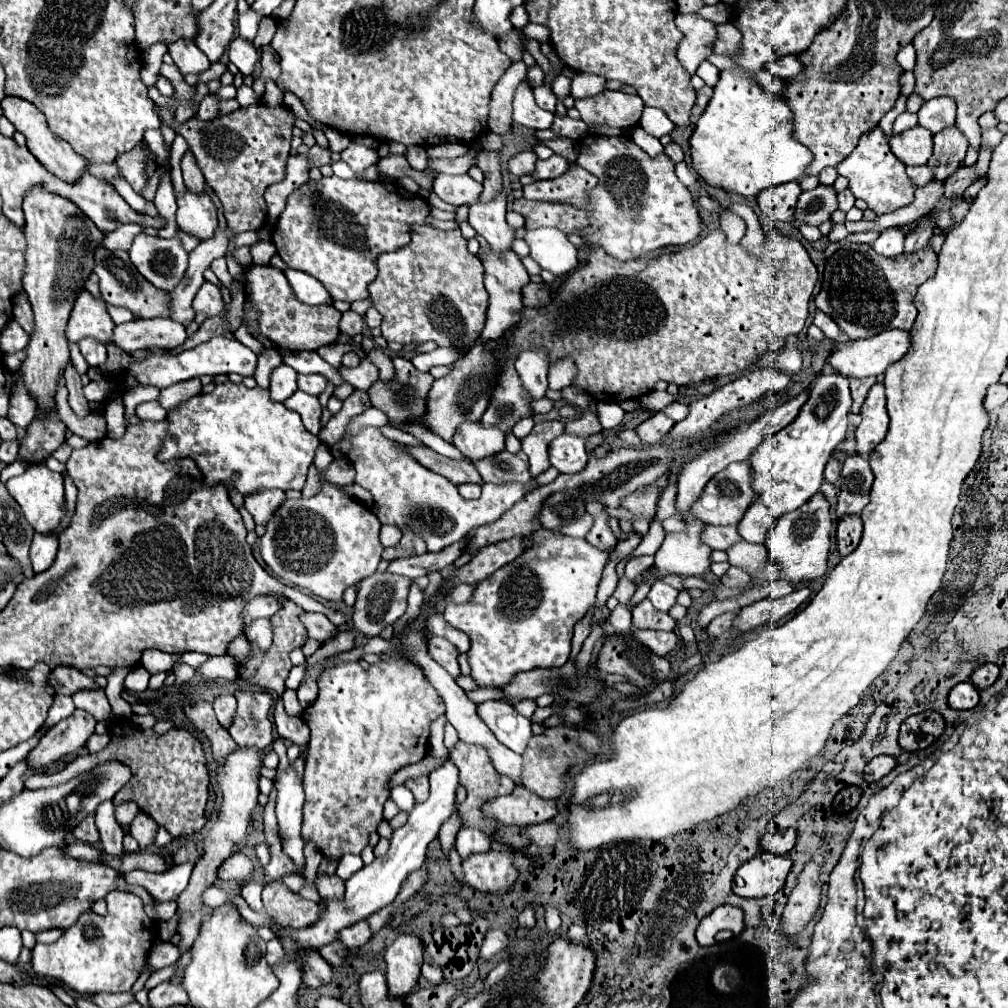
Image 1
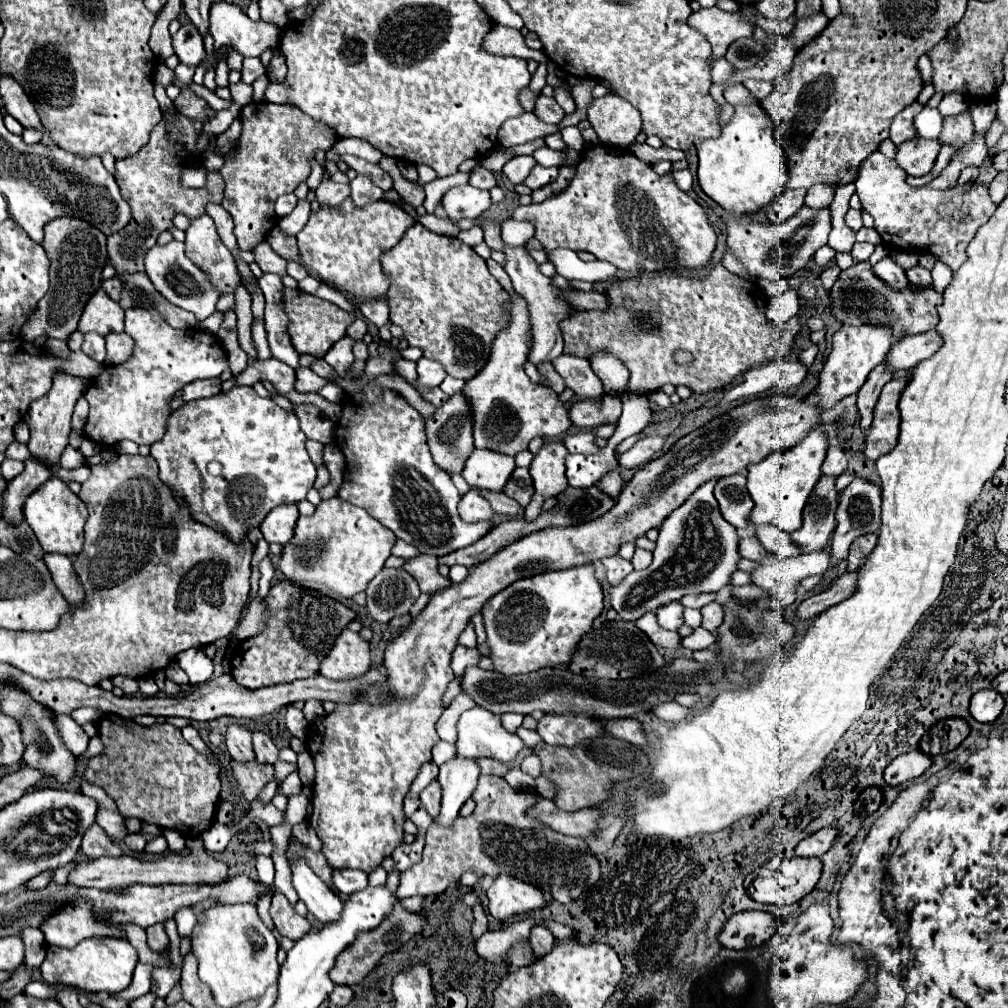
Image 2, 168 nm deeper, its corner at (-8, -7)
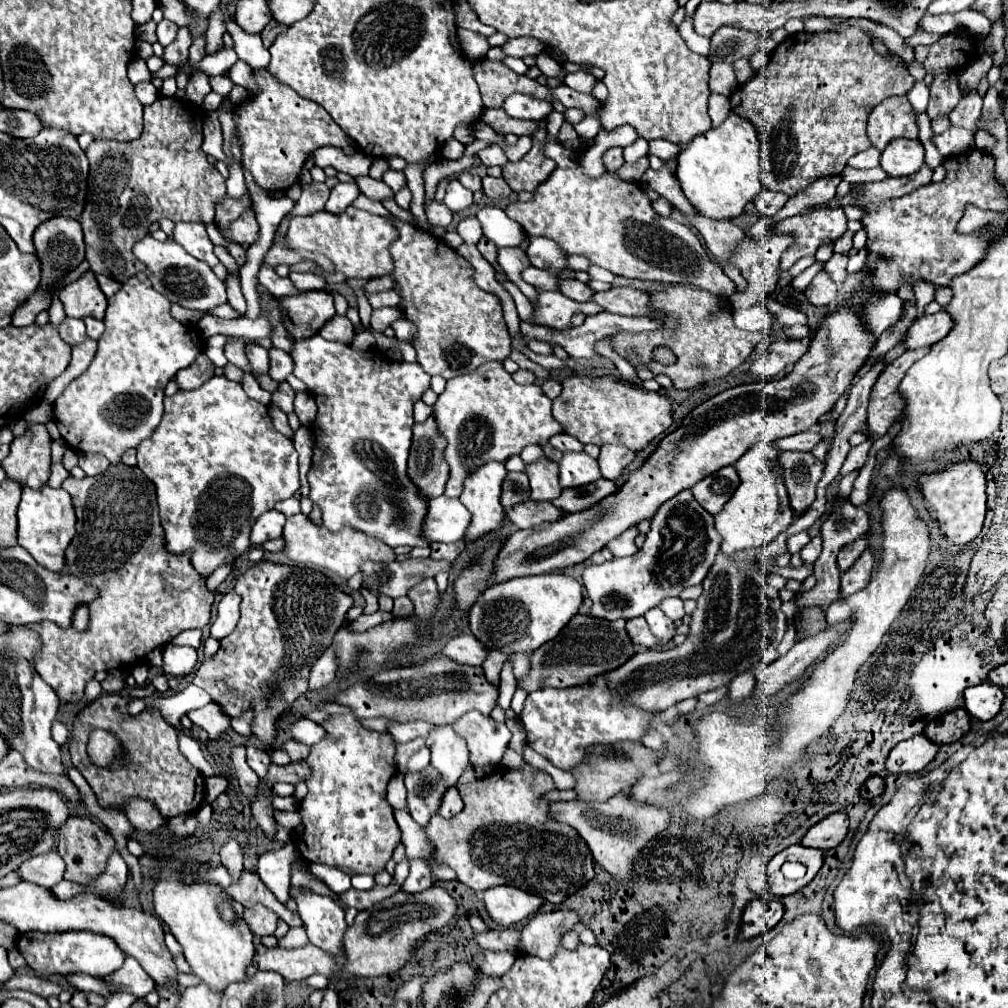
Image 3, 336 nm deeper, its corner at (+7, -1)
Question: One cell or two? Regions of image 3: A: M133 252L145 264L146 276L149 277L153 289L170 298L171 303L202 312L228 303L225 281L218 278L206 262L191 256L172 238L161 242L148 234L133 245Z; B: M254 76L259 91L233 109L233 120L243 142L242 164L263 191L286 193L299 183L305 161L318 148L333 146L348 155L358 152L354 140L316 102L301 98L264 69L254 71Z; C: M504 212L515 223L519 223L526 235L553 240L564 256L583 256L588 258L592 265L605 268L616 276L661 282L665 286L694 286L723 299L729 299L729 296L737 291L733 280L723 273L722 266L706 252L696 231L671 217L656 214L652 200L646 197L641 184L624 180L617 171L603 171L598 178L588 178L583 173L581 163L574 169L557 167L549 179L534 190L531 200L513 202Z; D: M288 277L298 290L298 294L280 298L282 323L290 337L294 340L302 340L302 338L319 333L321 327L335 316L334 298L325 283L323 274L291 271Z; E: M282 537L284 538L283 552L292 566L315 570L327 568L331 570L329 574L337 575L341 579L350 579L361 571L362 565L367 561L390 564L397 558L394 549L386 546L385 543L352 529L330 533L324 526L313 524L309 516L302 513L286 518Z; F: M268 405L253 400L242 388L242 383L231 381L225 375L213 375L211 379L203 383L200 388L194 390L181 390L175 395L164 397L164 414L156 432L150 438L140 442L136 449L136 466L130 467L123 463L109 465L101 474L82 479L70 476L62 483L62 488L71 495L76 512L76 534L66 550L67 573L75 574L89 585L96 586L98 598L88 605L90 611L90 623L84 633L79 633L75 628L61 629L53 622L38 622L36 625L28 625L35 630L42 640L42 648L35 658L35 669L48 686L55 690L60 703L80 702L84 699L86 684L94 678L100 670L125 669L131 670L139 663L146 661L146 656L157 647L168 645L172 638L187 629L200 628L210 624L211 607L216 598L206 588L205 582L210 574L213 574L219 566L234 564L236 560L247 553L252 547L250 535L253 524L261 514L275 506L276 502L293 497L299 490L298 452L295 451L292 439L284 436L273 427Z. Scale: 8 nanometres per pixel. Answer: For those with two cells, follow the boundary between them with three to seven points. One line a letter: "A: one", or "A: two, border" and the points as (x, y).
A: one
B: one
C: one
D: two, border (327, 289), (312, 290), (298, 293)
E: one
F: two, border (136, 465), (154, 486), (165, 548), (176, 555), (187, 553), (190, 565), (206, 577)

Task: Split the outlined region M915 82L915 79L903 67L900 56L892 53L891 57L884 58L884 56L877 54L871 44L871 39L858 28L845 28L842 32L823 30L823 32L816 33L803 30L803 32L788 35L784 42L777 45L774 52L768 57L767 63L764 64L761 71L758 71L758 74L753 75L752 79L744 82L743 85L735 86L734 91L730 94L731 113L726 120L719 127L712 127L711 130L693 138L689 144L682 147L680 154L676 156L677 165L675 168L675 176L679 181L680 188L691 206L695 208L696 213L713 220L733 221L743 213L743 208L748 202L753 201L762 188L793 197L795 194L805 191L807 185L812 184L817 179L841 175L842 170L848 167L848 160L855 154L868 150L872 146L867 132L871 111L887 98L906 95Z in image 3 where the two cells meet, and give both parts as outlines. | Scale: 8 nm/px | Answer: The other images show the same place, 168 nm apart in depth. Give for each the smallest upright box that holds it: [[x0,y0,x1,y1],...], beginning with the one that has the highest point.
[[730,28,915,197],[675,113,762,221]]

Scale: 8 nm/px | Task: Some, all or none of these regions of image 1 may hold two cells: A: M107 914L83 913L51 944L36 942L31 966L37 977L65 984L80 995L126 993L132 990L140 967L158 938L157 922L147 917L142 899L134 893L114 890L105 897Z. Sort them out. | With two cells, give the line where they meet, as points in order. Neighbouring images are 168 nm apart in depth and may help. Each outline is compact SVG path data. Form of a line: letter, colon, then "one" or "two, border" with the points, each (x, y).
A: one

